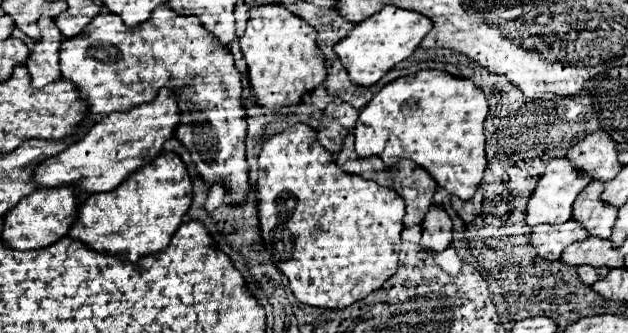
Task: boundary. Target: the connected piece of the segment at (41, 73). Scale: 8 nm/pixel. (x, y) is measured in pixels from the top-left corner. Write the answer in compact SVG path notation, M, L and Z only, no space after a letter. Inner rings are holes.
M41 40L41 42L35 44L31 56L25 62L35 88L43 88L43 86L61 78L57 52L59 52L59 42Z

